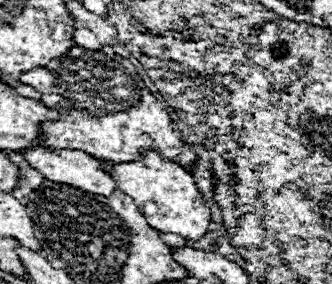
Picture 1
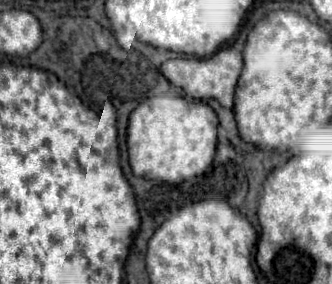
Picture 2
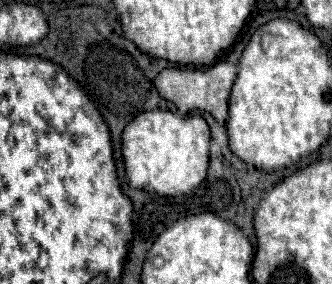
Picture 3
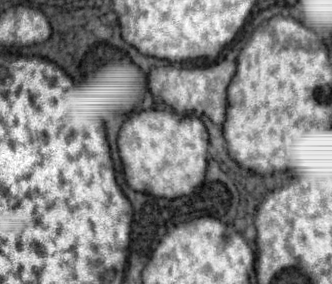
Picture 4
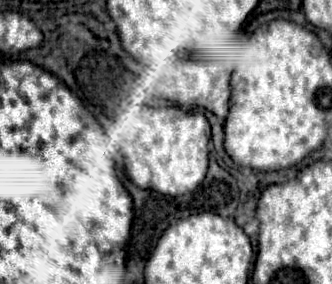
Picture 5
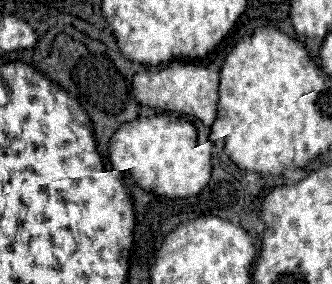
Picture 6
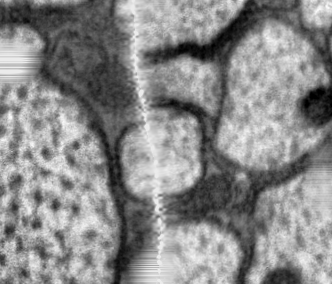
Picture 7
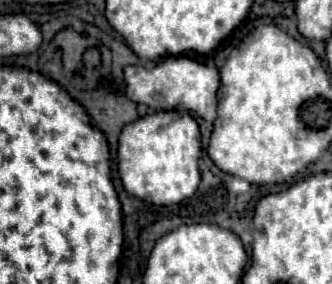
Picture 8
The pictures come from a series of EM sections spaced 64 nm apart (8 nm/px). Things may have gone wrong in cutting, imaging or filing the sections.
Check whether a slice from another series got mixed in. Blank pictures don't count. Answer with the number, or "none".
1

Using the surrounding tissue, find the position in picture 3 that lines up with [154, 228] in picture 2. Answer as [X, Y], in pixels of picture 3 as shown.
[150, 239]

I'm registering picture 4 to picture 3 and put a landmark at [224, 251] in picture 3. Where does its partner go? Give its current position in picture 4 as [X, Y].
[224, 254]

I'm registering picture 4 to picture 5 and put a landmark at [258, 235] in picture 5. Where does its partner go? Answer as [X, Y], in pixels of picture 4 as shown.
[257, 241]

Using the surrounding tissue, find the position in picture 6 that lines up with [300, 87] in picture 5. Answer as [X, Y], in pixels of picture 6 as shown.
[289, 94]

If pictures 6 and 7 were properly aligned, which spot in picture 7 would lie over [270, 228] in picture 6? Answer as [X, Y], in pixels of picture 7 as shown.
[261, 226]

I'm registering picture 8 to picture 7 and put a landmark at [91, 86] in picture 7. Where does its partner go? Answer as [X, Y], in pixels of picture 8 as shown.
[88, 82]

